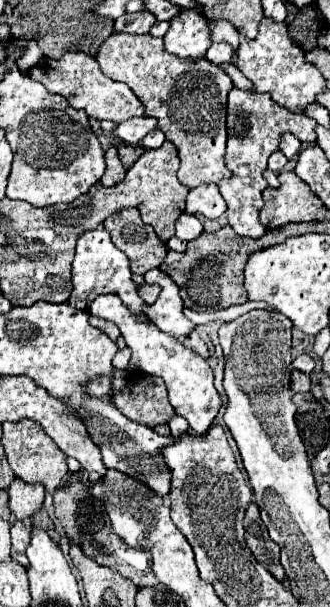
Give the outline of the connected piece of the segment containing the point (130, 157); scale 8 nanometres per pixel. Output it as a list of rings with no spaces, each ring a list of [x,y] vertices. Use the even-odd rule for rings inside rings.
[[[119,145],[117,147],[117,153],[119,153],[119,159],[123,163],[125,169],[129,169],[141,155],[143,155],[143,147],[131,147],[131,145]]]

